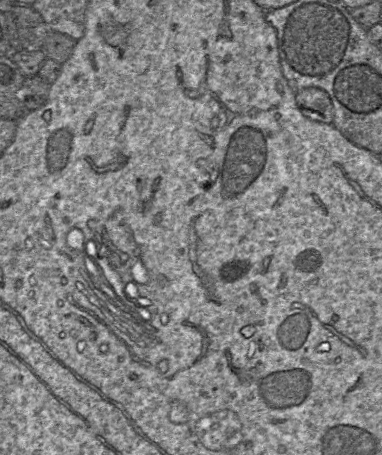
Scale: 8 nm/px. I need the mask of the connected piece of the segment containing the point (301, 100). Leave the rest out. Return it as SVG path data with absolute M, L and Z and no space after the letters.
M308 87L296 93L300 112L310 120L332 124L334 109L328 93L321 88Z

